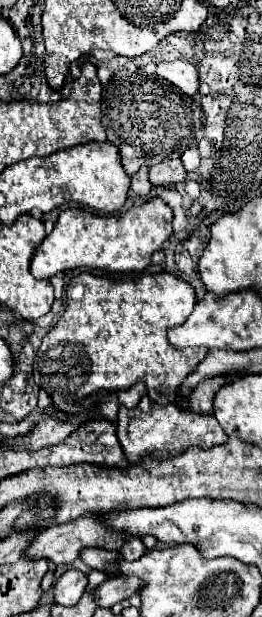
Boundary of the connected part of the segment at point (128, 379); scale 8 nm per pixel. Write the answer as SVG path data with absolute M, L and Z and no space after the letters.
M82 272L72 279L66 288L66 294L69 299L66 310L64 310L64 314L60 316L60 320L56 322L56 326L46 332L46 336L44 336L44 340L42 340L42 346L38 348L36 358L34 358L34 380L36 380L36 384L38 384L40 388L46 388L48 396L54 398L54 404L56 404L60 410L72 412L72 410L74 410L74 400L78 400L78 398L86 398L86 396L90 396L92 392L98 392L98 390L102 390L102 388L104 388L104 390L126 390L126 388L134 386L138 380L142 380L142 378L146 380L148 394L154 398L154 402L156 402L156 398L158 398L160 394L172 396L172 394L176 392L176 388L180 386L180 382L182 382L182 380L198 366L198 362L208 354L206 348L182 348L182 350L178 350L178 348L170 346L170 342L166 342L166 332L168 332L168 328L178 326L180 322L184 322L184 316L188 316L188 314L194 310L194 306L196 306L196 292L194 292L194 288L192 288L186 280L182 280L180 276L176 276L176 274L158 272L158 274L146 274L146 276L136 278L136 280L130 280L130 278L128 278L128 280L114 280L114 278L94 276L94 274L90 274L90 272Z

